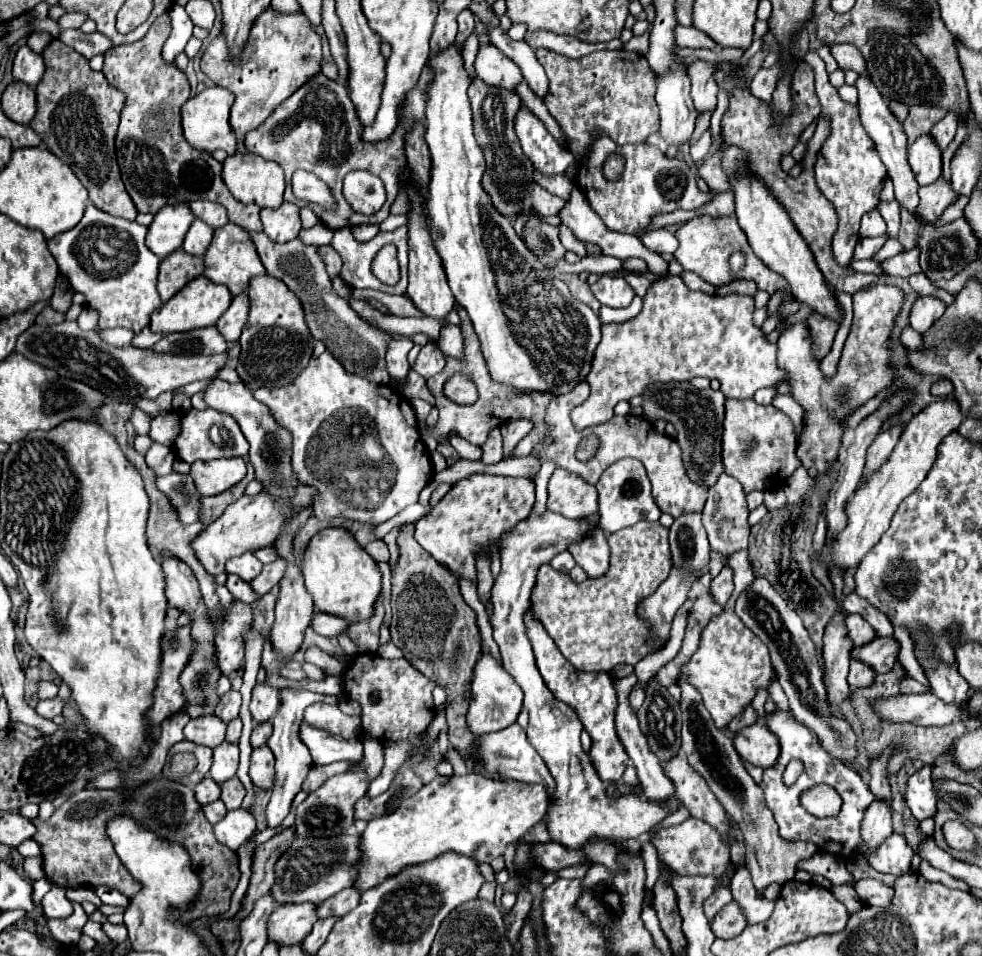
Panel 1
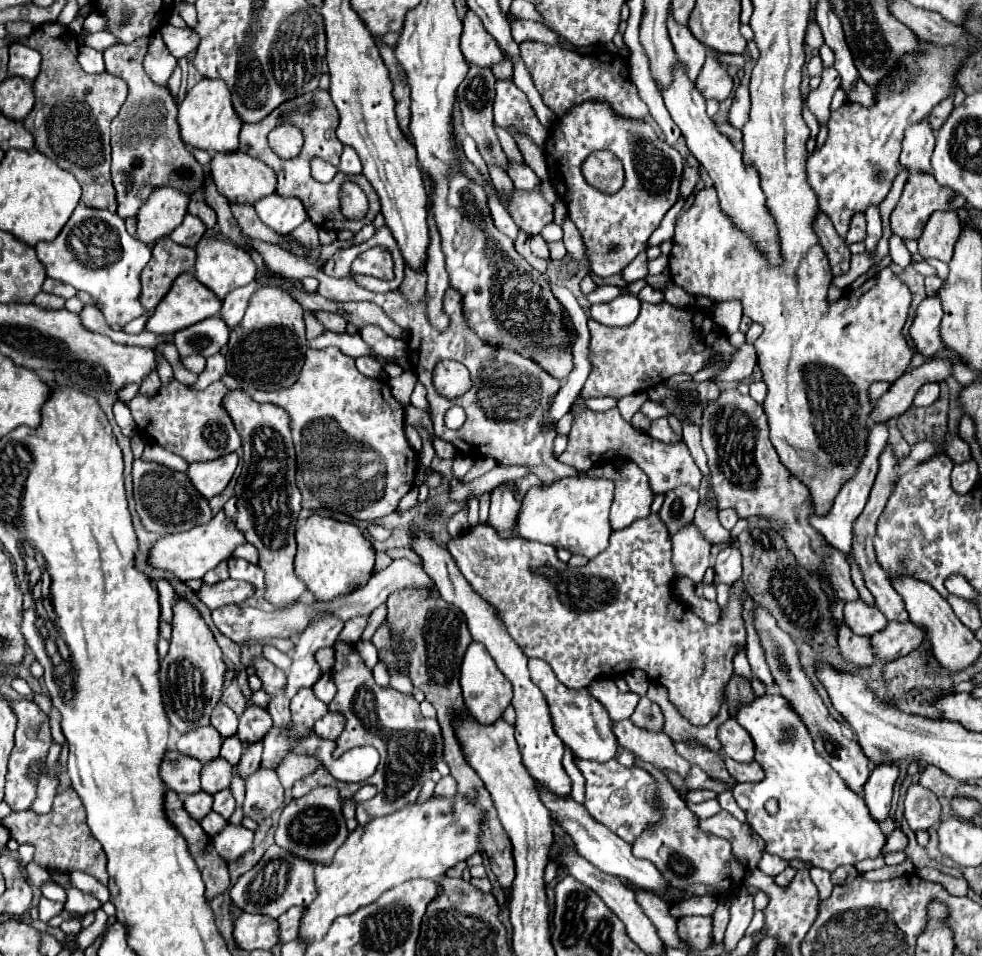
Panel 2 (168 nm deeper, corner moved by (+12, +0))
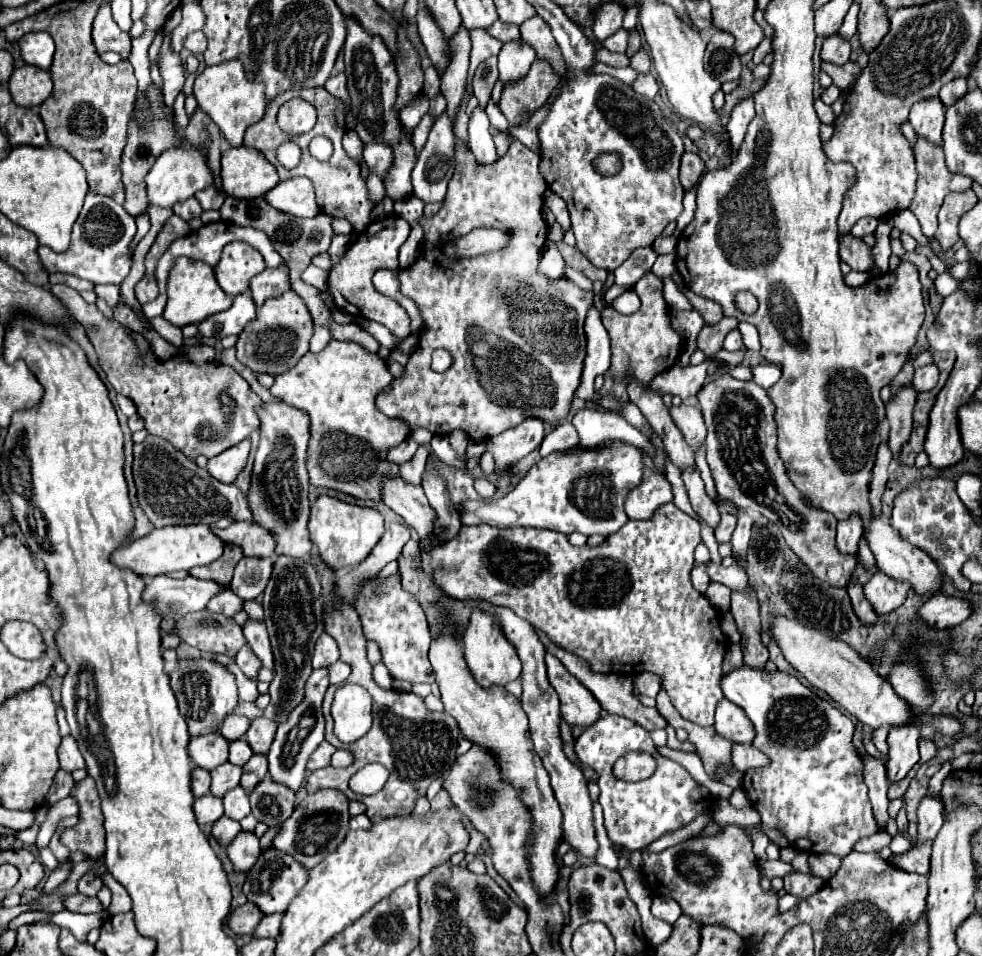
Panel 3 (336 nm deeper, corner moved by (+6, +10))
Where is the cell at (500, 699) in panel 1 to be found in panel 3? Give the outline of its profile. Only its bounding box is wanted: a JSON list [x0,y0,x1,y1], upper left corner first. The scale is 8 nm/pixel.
[462,610,522,688]

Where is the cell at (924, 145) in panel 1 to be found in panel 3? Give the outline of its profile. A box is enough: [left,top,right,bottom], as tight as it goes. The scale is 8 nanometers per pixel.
[910,96,944,144]

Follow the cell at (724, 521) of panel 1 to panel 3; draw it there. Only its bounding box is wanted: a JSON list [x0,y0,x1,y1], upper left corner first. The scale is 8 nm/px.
[652,362,708,398]

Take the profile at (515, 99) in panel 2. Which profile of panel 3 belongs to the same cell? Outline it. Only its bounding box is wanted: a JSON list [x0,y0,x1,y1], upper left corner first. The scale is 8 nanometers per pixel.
[498,40,536,82]

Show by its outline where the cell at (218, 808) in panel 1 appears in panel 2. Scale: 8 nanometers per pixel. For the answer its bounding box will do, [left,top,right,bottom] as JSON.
[200,812,226,836]

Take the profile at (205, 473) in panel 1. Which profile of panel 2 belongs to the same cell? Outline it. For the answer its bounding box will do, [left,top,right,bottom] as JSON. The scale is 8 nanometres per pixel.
[188,452,238,498]

